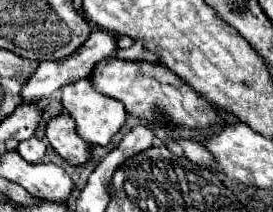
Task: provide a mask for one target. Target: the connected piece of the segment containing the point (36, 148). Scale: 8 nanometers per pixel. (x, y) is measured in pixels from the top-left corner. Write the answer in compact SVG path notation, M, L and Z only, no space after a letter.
M33 136L33 138L29 138L29 140L23 140L23 142L17 146L17 152L19 152L21 158L25 158L27 162L37 164L37 162L45 156L47 146L45 146L43 140L39 140L37 136Z

